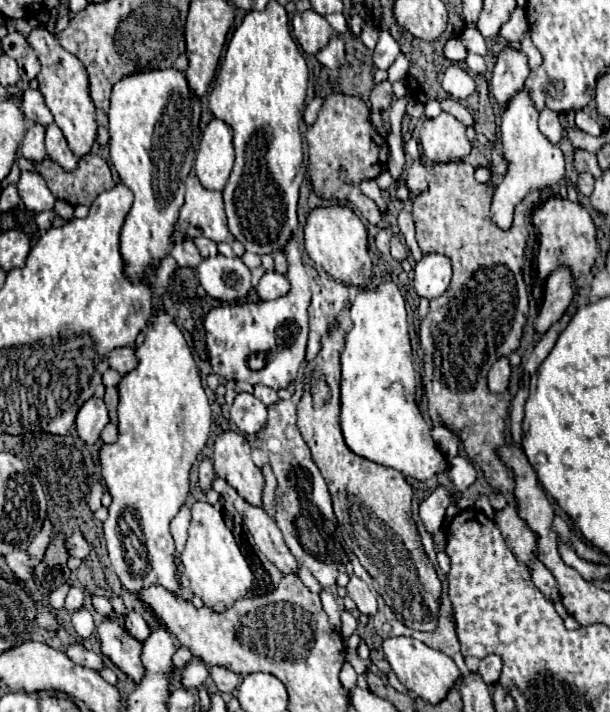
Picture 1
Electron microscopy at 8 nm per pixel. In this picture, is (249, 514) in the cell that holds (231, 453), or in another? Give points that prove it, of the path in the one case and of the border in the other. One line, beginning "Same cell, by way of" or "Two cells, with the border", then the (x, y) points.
Two cells, with the border (215, 477), (223, 478), (248, 504), (263, 509)

